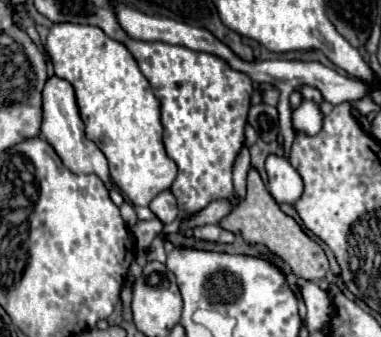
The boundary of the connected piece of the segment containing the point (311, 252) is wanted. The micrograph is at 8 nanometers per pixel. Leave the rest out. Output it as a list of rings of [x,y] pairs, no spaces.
[[[254,168],[248,172],[248,194],[246,194],[246,198],[228,216],[224,216],[220,220],[220,226],[228,232],[234,232],[236,236],[242,236],[244,242],[248,242],[248,244],[266,246],[272,254],[280,256],[292,268],[292,272],[296,276],[300,276],[304,280],[320,280],[328,272],[328,258],[326,258],[324,250],[312,238],[308,238],[306,232],[302,232],[302,228],[296,224],[294,218],[286,216],[278,208],[276,200],[270,196],[260,174]]]

